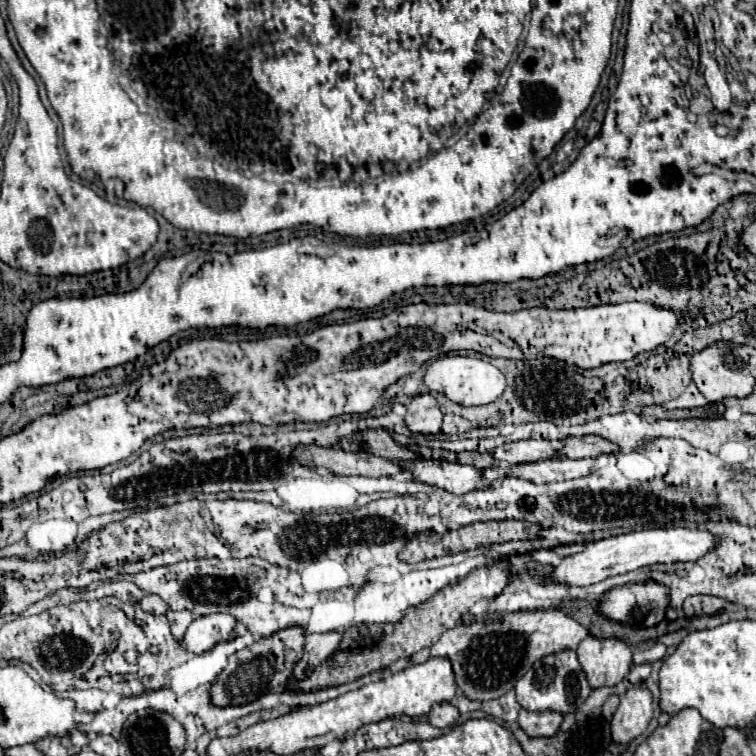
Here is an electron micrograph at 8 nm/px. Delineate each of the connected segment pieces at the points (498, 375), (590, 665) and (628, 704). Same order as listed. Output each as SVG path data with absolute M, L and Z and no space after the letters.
M444 356L434 360L424 376L424 384L430 392L440 392L448 400L462 404L462 406L484 406L494 402L502 396L506 388L504 374L492 366L488 360L476 358L476 356Z
M586 636L578 650L576 650L578 662L582 664L582 670L588 678L590 688L600 686L616 686L624 680L632 666L632 650L628 644L616 638L598 640L592 636Z
M644 684L630 688L620 696L620 706L610 722L612 740L618 744L628 744L638 738L652 720L652 694Z

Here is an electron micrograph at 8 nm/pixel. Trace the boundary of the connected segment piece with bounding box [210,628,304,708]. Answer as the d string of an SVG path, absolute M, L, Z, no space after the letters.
M286 628L270 638L260 638L252 646L232 654L228 658L228 666L218 674L218 678L210 686L210 702L218 708L244 706L258 700L264 694L282 692L296 660L300 660L302 646L304 646L304 630Z

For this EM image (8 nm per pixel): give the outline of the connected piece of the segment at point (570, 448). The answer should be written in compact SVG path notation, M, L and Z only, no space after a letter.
M578 436L578 438L566 438L564 440L564 452L560 452L560 456L566 458L596 458L600 454L610 454L610 452L618 452L620 446L600 438L600 436Z

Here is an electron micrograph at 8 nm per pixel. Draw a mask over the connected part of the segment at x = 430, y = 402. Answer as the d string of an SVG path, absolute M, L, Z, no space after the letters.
M432 394L414 396L408 404L406 426L418 434L438 434L442 426L442 412Z

